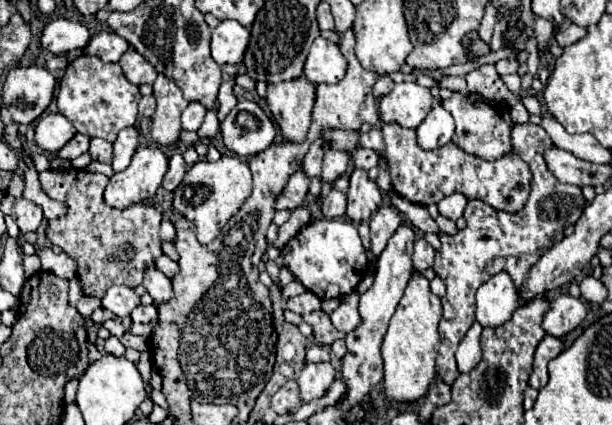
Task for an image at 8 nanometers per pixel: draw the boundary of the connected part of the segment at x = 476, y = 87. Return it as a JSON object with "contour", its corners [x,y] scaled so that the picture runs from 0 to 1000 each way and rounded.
{"contour":[[[794,151],[794,155],[784,155],[781,165],[771,165],[768,174],[761,179],[748,179],[748,184],[722,184],[719,188],[719,207],[732,207],[739,216],[752,216],[752,221],[788,221],[794,235],[817,235],[817,240],[827,240],[827,245],[843,245],[843,240],[853,240],[859,249],[859,259],[866,268],[882,268],[882,240],[863,221],[863,226],[843,226],[837,221],[817,188],[817,179],[810,174],[807,155],[804,151]]]}

